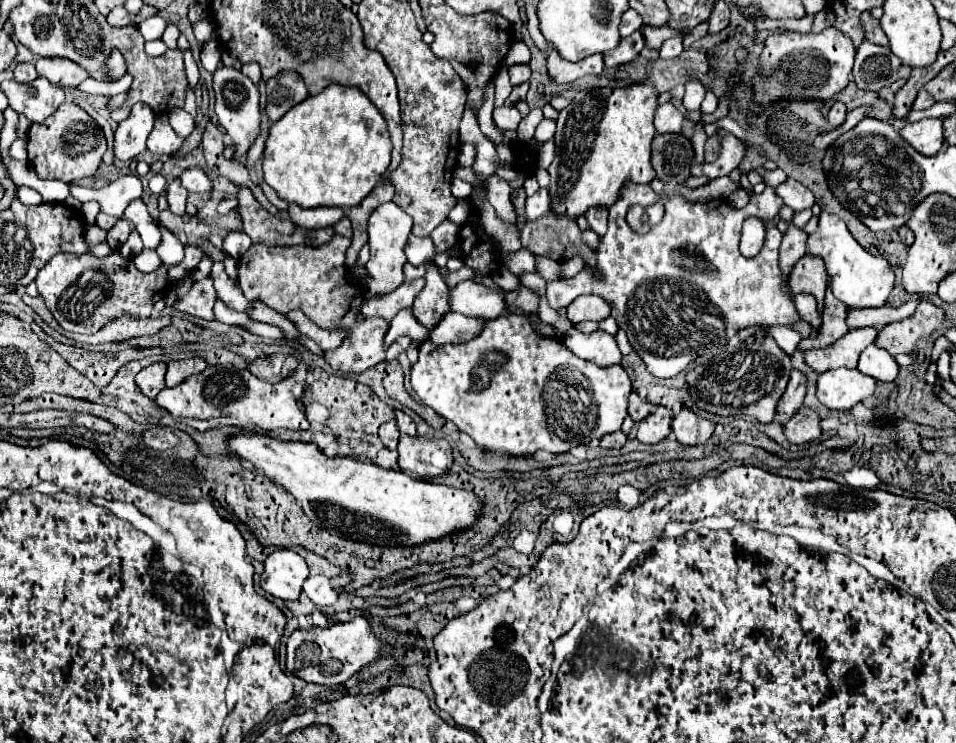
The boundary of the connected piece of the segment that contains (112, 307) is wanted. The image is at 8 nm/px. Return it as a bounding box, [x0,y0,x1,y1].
[36,251,168,333]

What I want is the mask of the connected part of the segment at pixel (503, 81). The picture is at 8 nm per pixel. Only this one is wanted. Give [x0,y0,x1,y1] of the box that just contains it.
[496,65,512,107]

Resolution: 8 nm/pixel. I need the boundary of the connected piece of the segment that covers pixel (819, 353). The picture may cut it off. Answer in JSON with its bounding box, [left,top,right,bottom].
[806,327,878,373]

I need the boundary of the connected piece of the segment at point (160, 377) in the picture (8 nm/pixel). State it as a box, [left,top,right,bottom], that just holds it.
[136,363,166,399]

